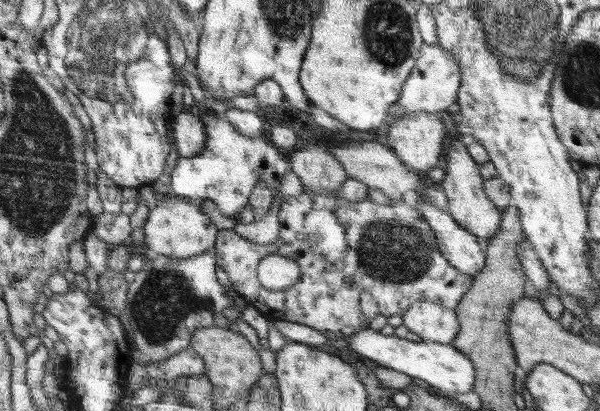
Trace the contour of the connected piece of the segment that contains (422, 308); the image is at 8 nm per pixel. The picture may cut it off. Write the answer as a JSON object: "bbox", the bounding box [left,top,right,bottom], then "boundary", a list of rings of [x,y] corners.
{"bbox":[401,301,460,344],"boundary":[[[431,301],[413,303],[401,317],[403,319],[402,325],[406,326],[406,329],[409,329],[412,333],[417,333],[422,340],[450,344],[460,329],[455,309],[450,309],[449,307],[440,305],[439,303],[432,303]]]}

